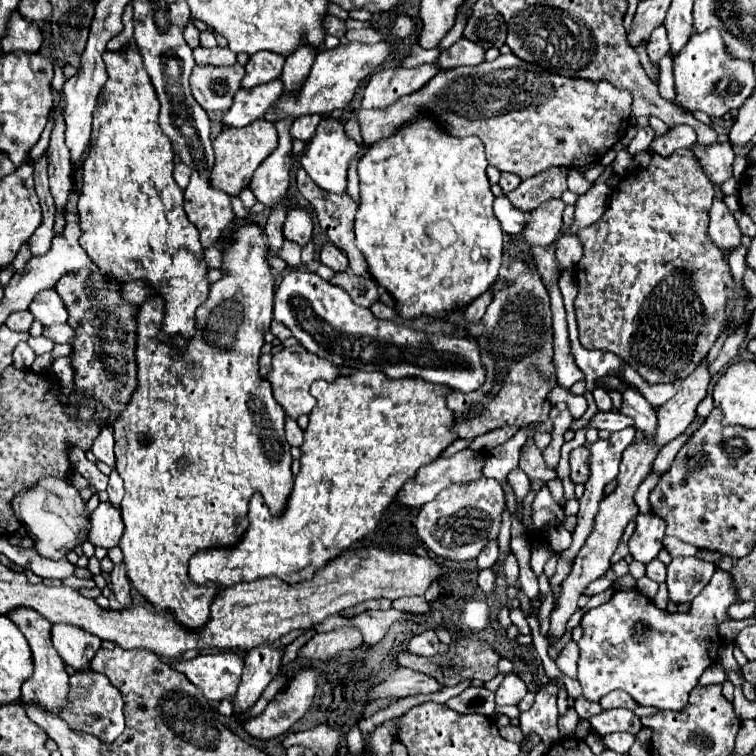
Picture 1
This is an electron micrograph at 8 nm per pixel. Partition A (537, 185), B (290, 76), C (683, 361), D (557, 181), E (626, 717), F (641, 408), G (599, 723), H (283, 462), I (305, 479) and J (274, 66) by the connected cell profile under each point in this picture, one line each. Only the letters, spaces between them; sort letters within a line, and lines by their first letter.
A D
B
C
E G
F
H
I
J

